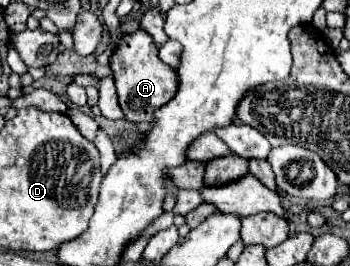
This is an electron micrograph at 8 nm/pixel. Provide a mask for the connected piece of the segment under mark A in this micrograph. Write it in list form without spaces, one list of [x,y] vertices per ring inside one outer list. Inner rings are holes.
[[[141,28],[131,34],[125,34],[125,38],[111,54],[109,62],[125,118],[133,124],[153,124],[153,112],[165,102],[169,102],[177,92],[177,72],[159,60],[157,44]]]

